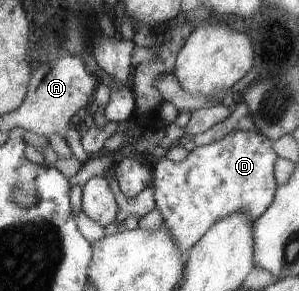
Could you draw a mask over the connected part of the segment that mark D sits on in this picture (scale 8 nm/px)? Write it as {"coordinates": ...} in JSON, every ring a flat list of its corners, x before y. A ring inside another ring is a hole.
{"coordinates":[[236,130,217,142,195,148,182,162,159,159,154,169,157,207,163,211,166,225,178,237,182,249,189,254,194,245,221,219,235,212,247,212,255,219,261,218,276,201,280,184,276,172,277,161,281,156,274,149,274,141,267,135,254,130]]}

